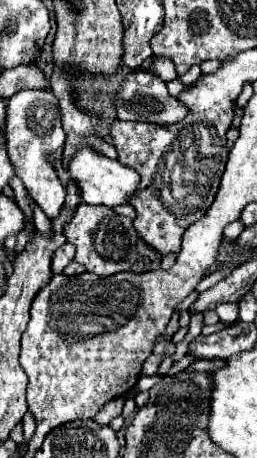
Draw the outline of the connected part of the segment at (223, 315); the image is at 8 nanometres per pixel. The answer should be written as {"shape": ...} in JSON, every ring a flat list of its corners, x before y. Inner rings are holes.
{"shape":[[238,302,222,303,215,308,220,321,225,324,233,324,239,318]]}

